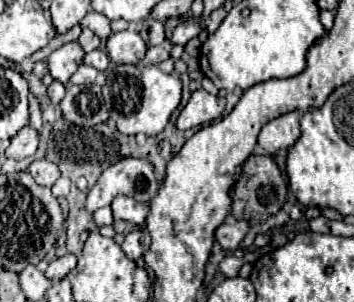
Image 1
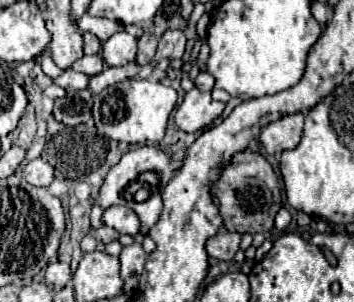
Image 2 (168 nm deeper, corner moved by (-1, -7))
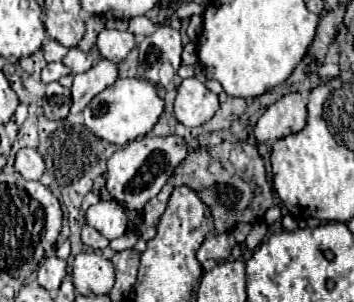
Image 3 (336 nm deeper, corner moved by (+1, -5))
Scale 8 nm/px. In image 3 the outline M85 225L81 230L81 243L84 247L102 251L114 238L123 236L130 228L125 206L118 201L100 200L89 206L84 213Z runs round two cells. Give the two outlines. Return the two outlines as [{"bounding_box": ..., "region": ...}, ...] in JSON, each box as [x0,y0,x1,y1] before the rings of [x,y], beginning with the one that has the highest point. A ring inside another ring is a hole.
[{"bounding_box":[84,200,130,241],"region":[[[100,200],[94,206],[89,206],[84,218],[85,225],[95,228],[110,241],[123,236],[130,228],[125,206],[119,205],[118,201]]]},{"bounding_box":[81,225,110,252],"region":[[[84,225],[81,230],[81,243],[83,243],[85,248],[93,248],[93,250],[100,252],[109,246],[110,240],[105,238],[103,234],[97,232],[95,228]]]}]

